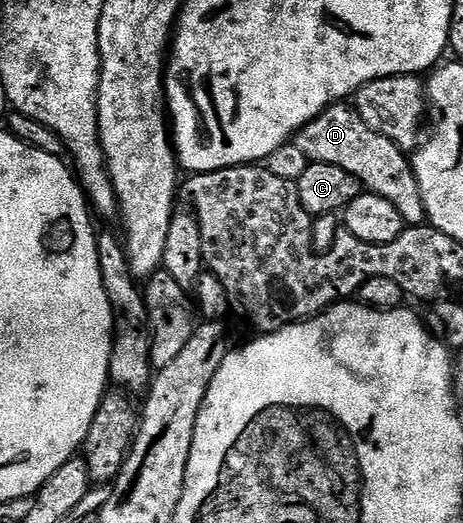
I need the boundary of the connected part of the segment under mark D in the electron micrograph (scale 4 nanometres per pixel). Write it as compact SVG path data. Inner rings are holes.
M335 105L322 111L312 122L298 130L293 143L298 146L300 153L304 153L307 161L340 165L340 169L359 179L369 194L384 197L384 201L392 201L408 225L425 224L426 210L420 197L420 187L414 182L414 169L407 152L363 123L357 110L347 107Z

